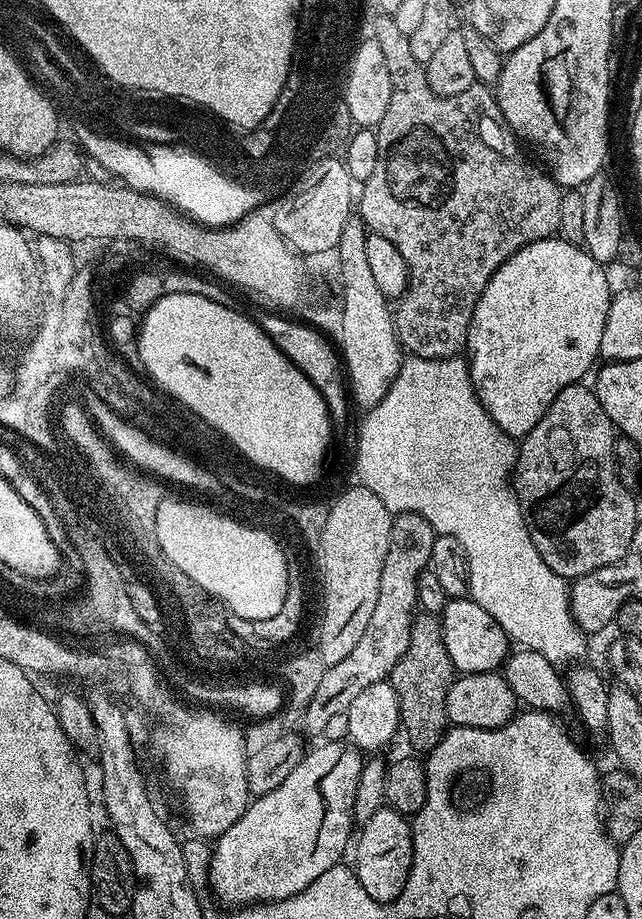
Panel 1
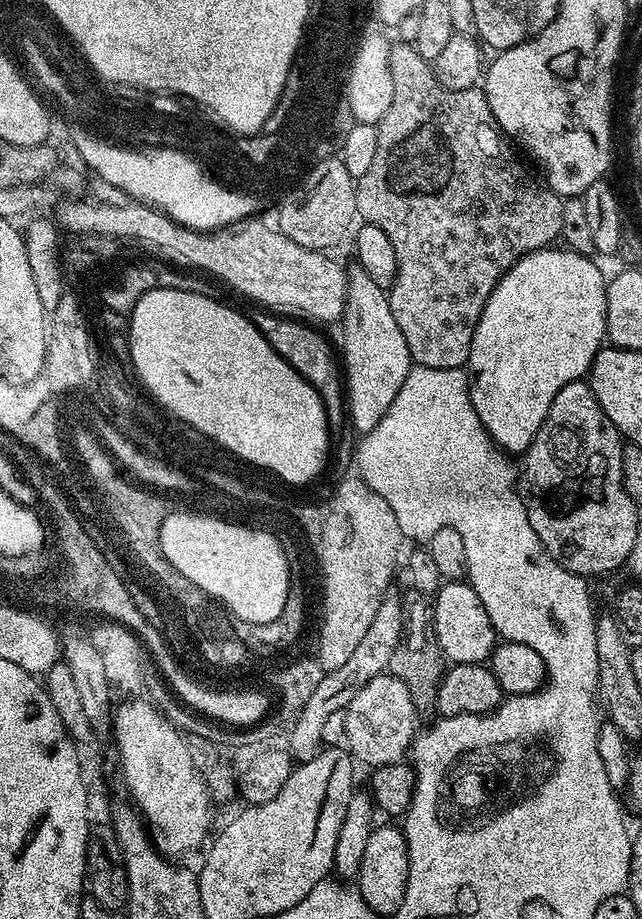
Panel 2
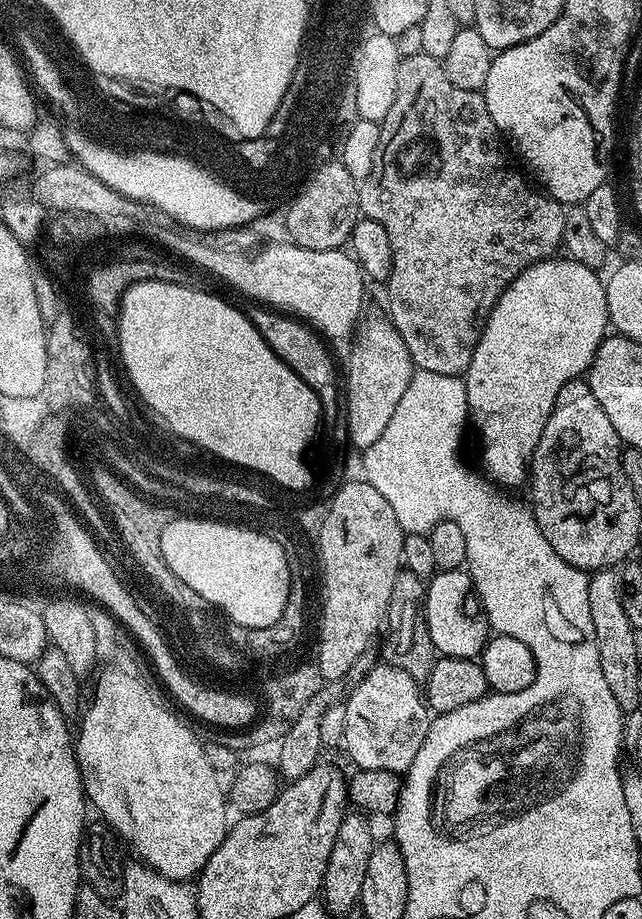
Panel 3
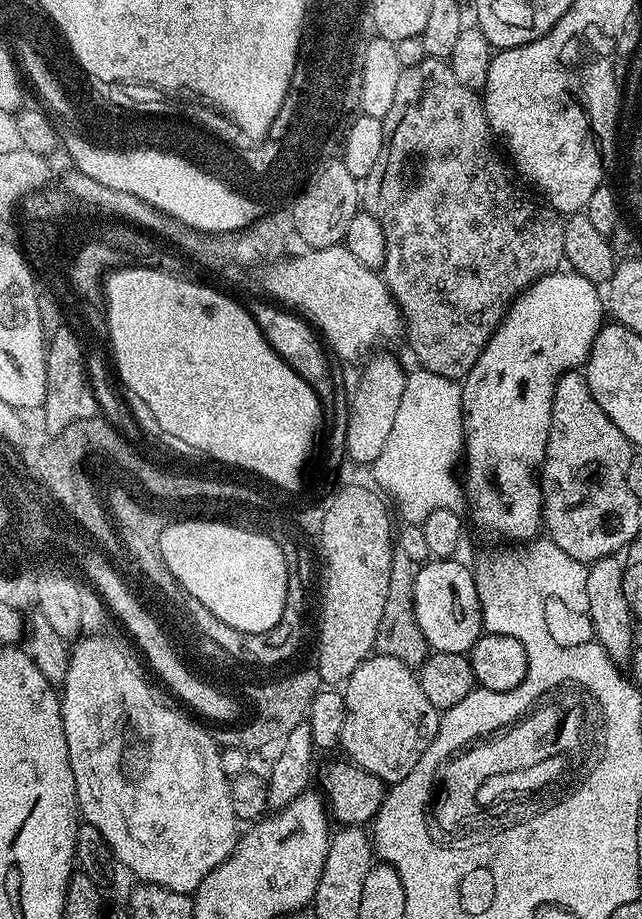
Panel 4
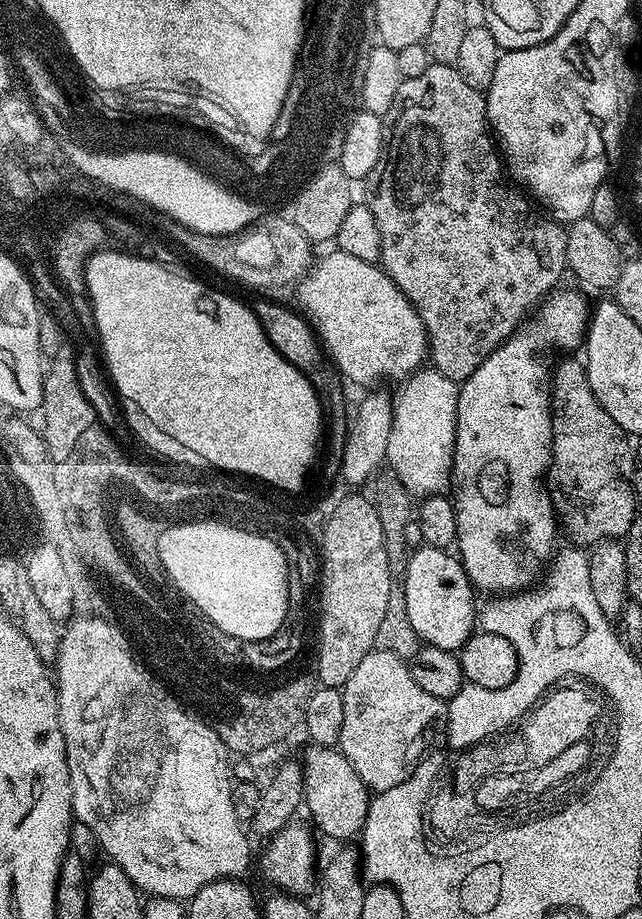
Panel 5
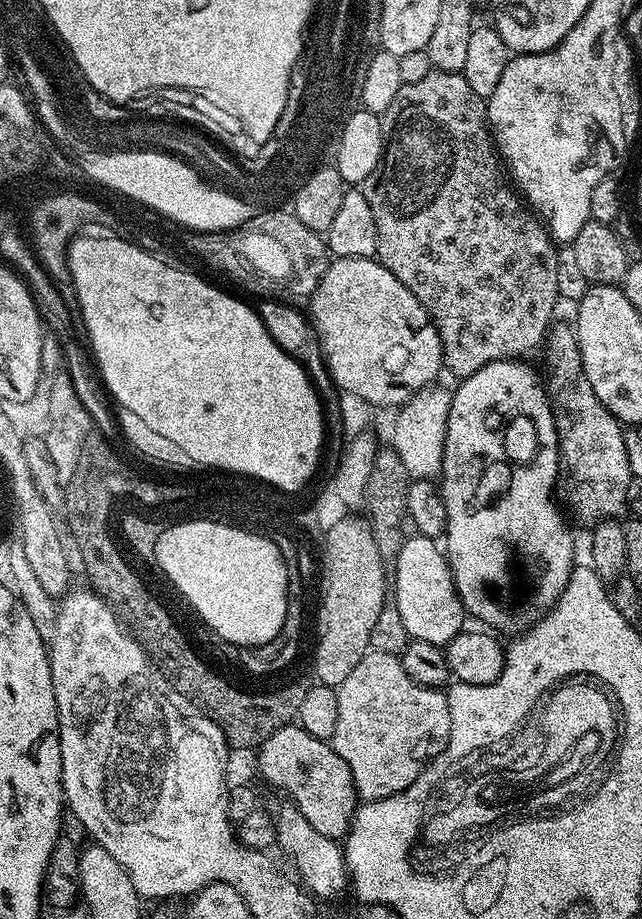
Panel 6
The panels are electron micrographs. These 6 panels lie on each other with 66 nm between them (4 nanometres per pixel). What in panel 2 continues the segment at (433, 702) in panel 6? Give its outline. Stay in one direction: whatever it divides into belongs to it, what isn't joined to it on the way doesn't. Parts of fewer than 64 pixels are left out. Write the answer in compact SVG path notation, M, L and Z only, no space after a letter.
M385 674L370 678L358 694L344 709L346 712L346 748L357 761L368 764L369 769L381 768L387 764L398 764L409 755L417 739L416 719L418 713L410 690L397 676Z

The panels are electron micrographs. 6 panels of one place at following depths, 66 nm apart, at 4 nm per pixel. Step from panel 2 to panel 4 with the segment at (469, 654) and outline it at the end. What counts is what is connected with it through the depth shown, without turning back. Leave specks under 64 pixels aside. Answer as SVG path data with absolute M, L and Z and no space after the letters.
M432 558L416 569L414 614L432 652L471 653L474 642L484 632L484 619L476 589L473 569L459 564L459 559Z

